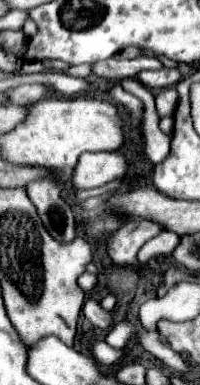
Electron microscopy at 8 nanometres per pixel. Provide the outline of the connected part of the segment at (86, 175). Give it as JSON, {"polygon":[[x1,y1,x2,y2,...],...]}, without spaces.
{"polygon":[[104,151,104,153,86,153,80,157,72,185,76,189,92,189,102,187,110,181,124,179,128,173,128,161,120,151]]}

